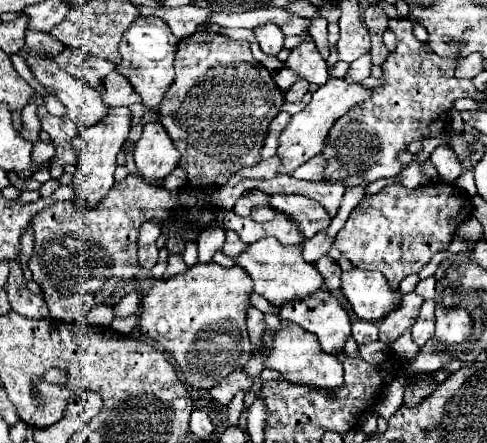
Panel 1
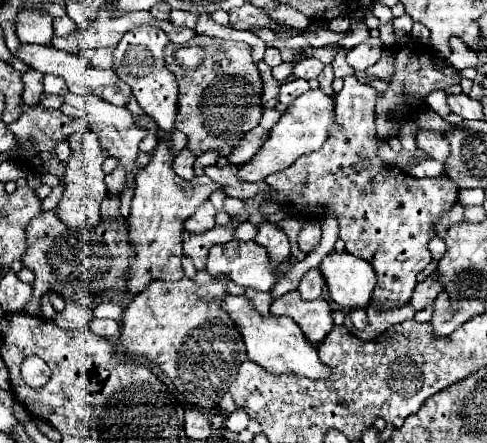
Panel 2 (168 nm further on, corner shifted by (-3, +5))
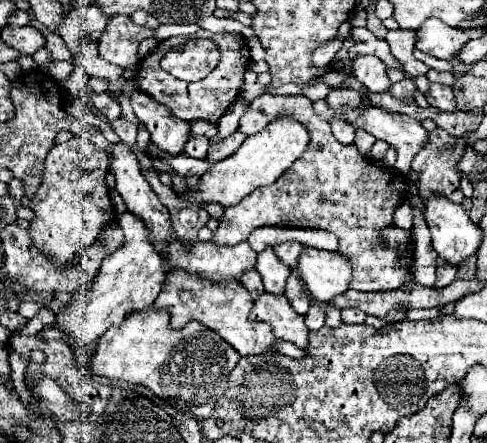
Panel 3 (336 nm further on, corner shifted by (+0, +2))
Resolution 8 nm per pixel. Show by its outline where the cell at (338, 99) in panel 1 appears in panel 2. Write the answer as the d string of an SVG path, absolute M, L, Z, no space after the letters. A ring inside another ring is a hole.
M310 89L308 93L294 99L290 103L290 107L286 109L286 113L282 113L282 119L276 123L276 127L272 127L264 147L256 153L256 157L252 161L248 161L240 167L238 177L244 181L264 181L268 175L272 175L284 167L290 167L300 155L318 151L326 143L328 129L336 119L332 101L334 101L332 95L326 95L322 89Z

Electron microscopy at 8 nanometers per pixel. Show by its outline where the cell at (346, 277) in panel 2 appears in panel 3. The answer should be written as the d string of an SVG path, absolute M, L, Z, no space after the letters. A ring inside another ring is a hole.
M305 246L297 270L309 294L319 302L329 304L337 294L343 294L349 288L349 262L337 252Z

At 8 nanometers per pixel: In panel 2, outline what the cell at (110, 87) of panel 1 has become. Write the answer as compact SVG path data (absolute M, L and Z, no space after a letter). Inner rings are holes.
M22 45L18 49L18 59L24 61L24 63L30 63L34 69L42 71L42 73L54 73L54 75L62 75L66 85L68 85L68 91L76 93L76 95L90 95L90 93L96 93L100 95L104 101L112 103L112 105L126 105L134 95L132 95L132 89L128 89L128 85L124 81L118 79L118 75L110 69L110 71L100 71L100 69L94 69L90 67L88 63L84 63L84 59L76 59L76 55L72 53L66 53L66 51L60 51L52 45L46 45L46 47L36 47L36 45Z

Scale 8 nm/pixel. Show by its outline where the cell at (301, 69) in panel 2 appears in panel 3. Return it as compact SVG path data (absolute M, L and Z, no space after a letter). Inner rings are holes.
M333 38L333 40L325 42L325 46L319 46L313 52L313 62L317 62L317 66L329 64L337 56L337 52L341 50L341 46L343 46L343 40L341 38Z

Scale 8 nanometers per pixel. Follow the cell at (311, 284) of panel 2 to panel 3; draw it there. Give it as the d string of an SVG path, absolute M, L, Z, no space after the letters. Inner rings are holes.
M295 274L287 278L285 296L287 296L289 304L293 306L293 310L295 310L297 314L301 314L301 316L307 314L307 310L309 310L309 302L311 302L311 300L309 300L307 290L301 286L301 280L299 280Z

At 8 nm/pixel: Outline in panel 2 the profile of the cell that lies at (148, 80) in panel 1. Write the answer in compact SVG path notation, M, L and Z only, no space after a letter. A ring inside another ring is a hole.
M142 25L128 31L120 41L120 45L114 49L114 73L132 87L138 105L158 123L162 131L174 131L178 81L174 73L166 67L164 61L166 45L170 45L170 37L160 27Z

